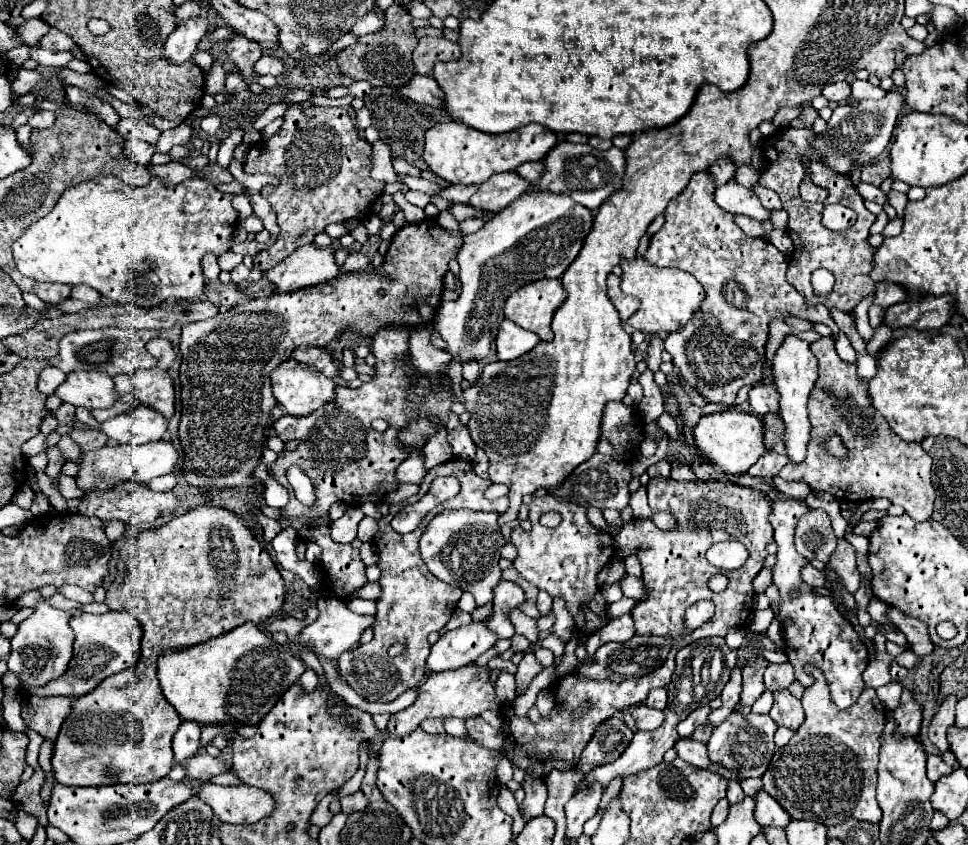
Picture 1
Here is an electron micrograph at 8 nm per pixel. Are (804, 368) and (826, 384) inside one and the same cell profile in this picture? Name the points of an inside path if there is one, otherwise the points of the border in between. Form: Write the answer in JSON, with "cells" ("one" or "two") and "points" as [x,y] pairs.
{"cells":"two","points":[[768,366],[787,336],[795,336],[798,339],[802,339],[802,341],[810,343],[818,361],[818,379],[808,400],[808,418],[810,420]]}

